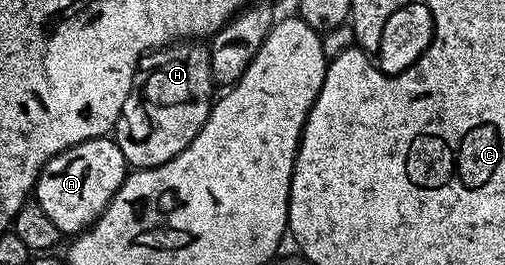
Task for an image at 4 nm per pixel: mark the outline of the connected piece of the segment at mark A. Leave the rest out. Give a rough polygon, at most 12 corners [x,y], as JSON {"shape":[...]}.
{"shape":[[114,137],[43,166],[34,201],[60,235],[105,212],[129,167]]}

